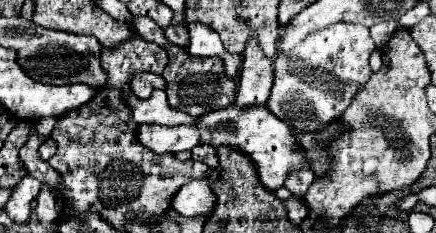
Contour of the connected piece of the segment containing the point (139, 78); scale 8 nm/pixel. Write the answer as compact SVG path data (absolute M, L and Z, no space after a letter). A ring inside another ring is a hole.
M132 73L130 81L128 81L132 87L132 93L136 93L140 99L148 99L152 95L154 89L164 89L166 83L160 75L156 73Z

